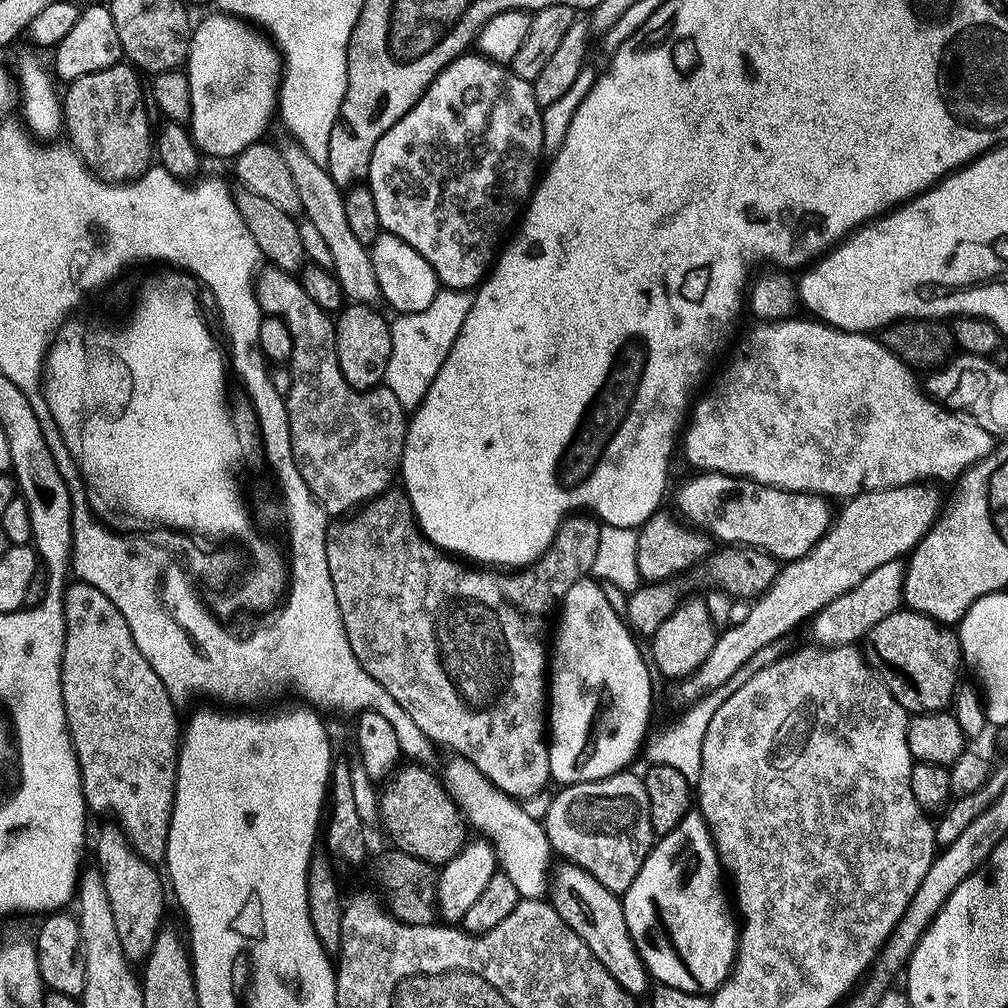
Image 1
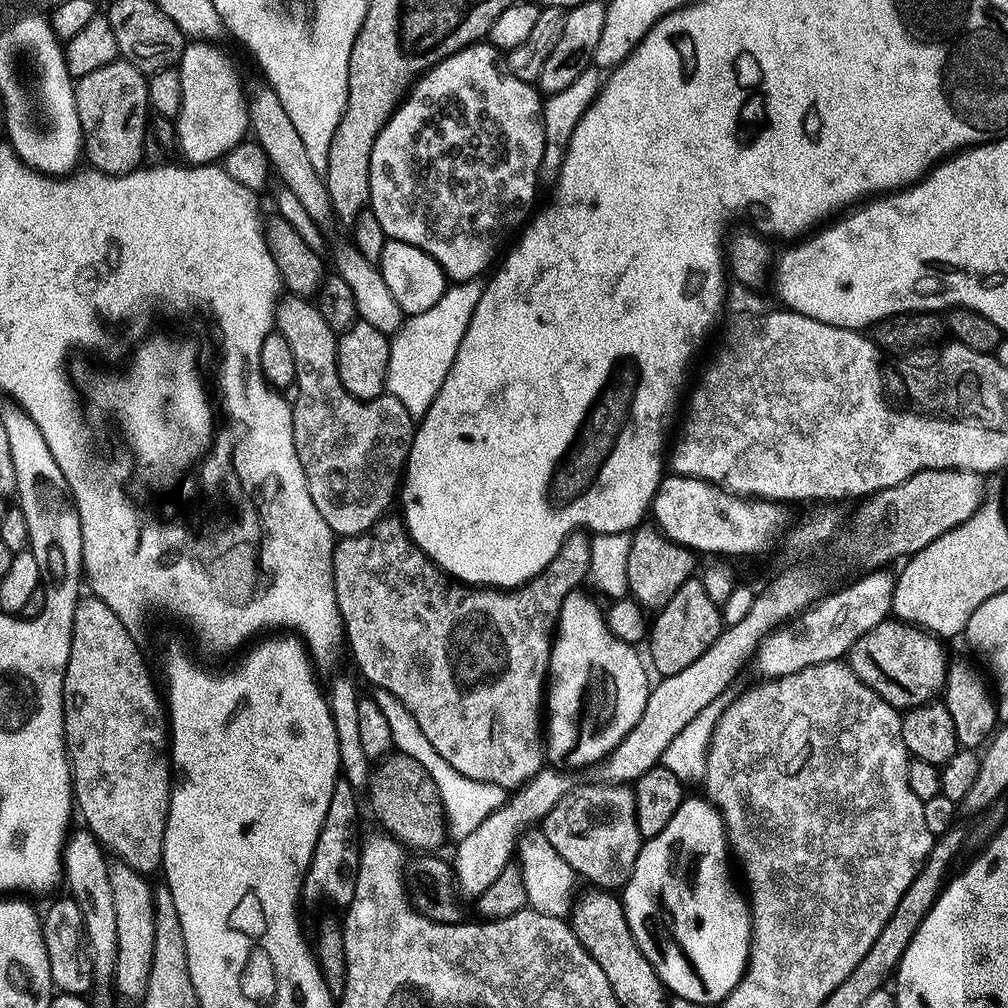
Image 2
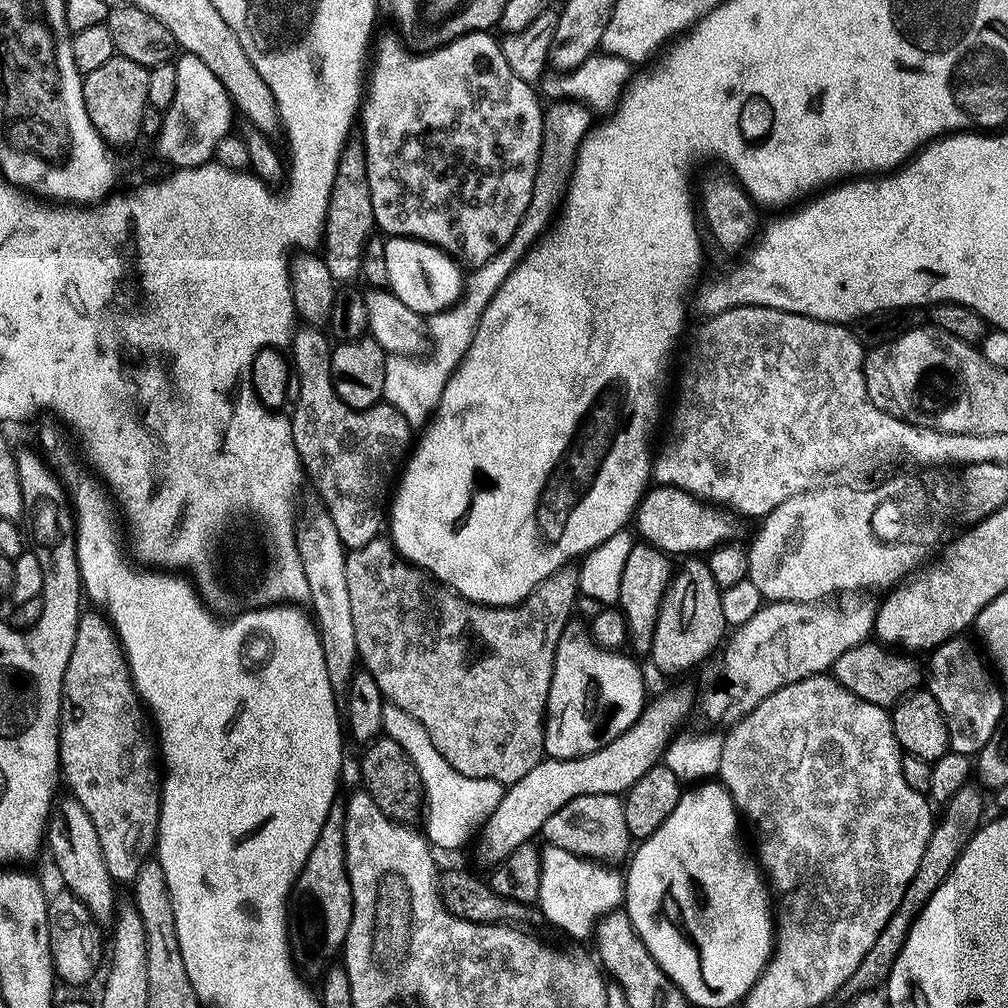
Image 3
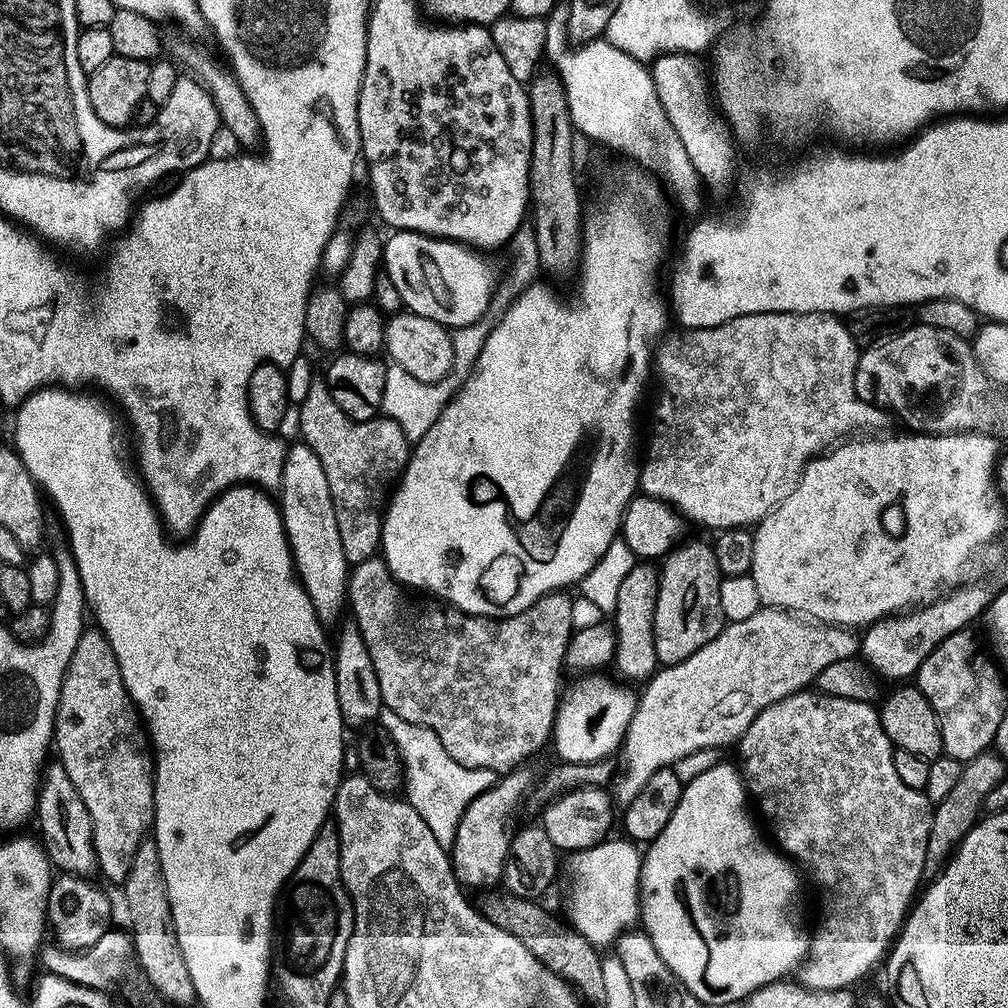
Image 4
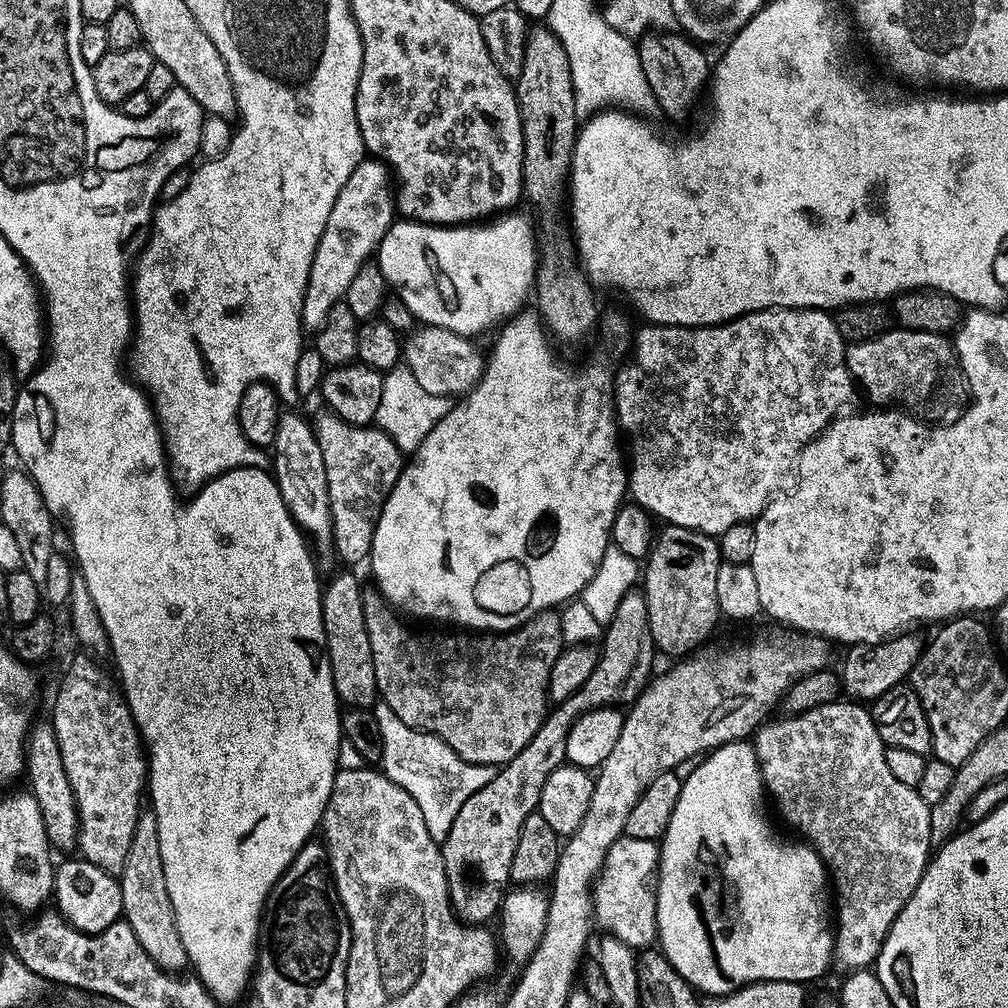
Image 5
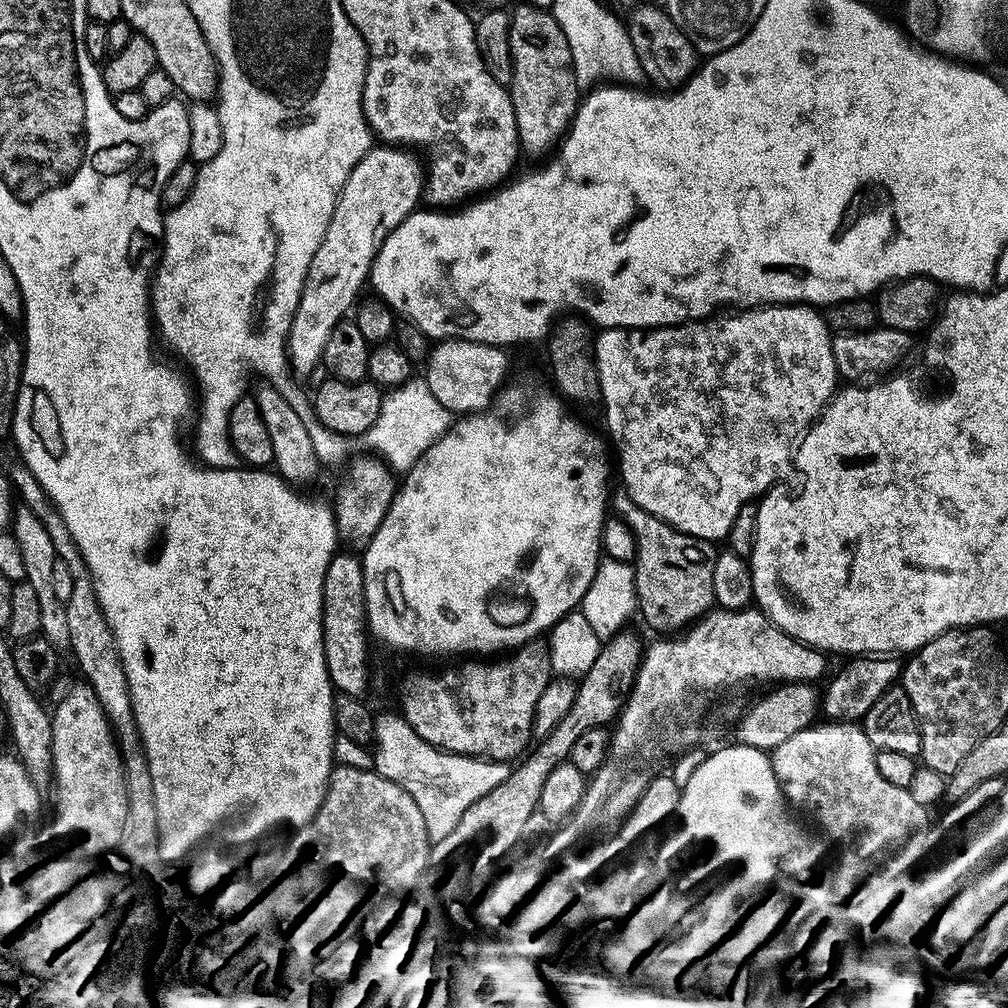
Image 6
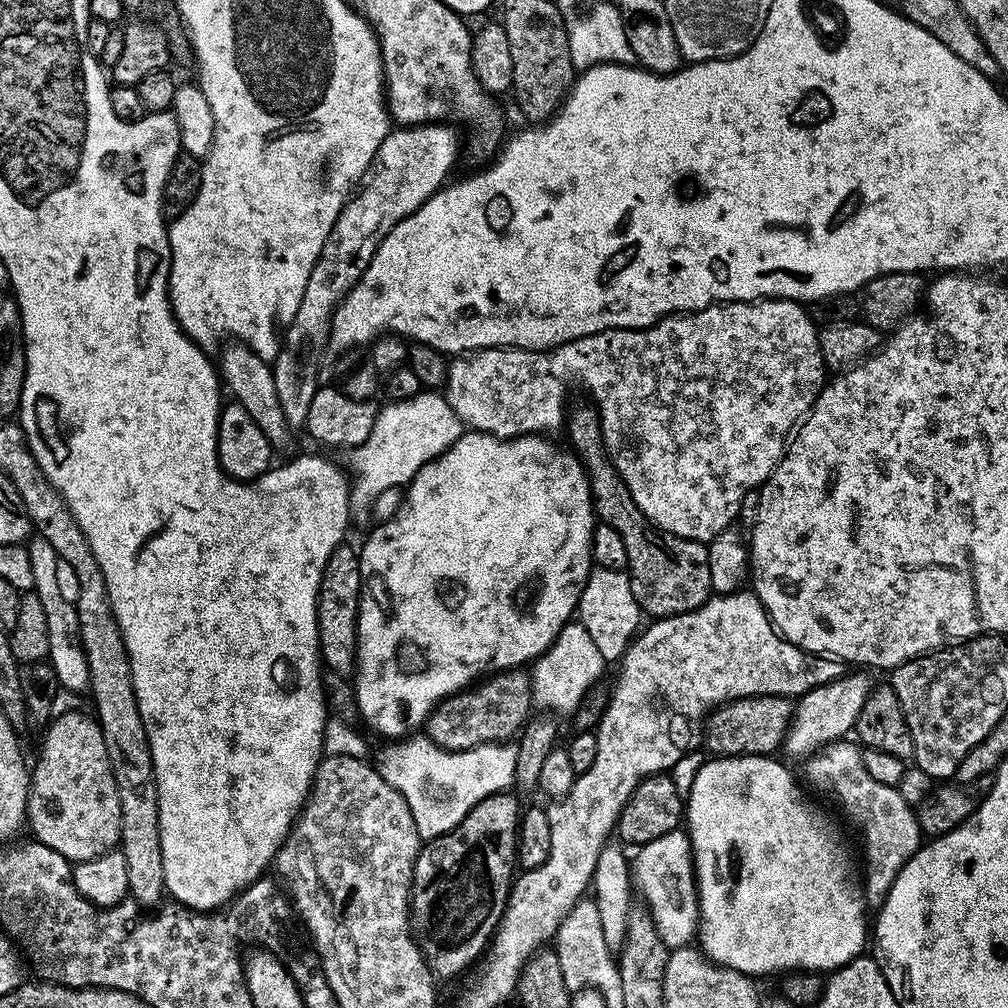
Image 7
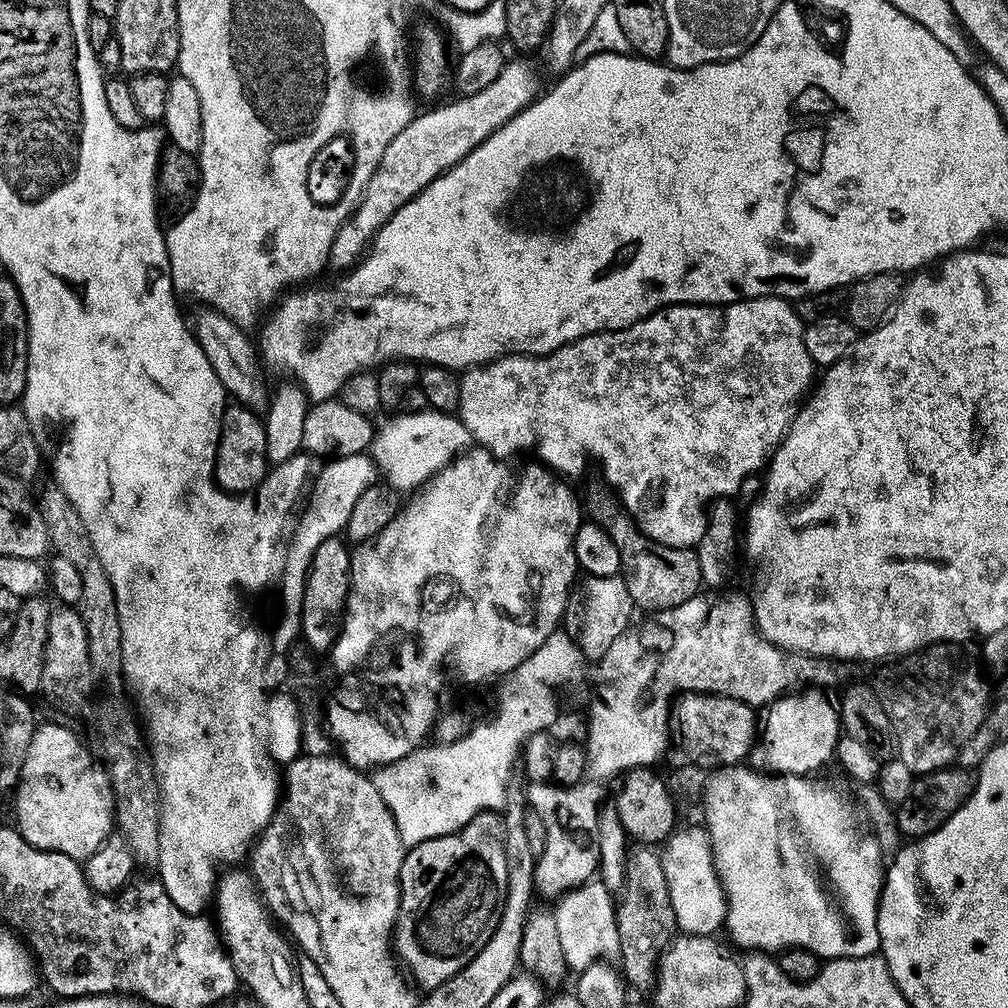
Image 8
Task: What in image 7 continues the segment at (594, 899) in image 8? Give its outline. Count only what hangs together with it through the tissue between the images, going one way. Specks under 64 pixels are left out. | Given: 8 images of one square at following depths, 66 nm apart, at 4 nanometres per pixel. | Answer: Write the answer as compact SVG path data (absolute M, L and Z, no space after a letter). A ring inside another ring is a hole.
M594 899L580 900L563 919L554 937L554 950L558 954L568 992L576 993L584 988L596 988L608 996L618 996L622 992L619 965L606 942L604 926Z

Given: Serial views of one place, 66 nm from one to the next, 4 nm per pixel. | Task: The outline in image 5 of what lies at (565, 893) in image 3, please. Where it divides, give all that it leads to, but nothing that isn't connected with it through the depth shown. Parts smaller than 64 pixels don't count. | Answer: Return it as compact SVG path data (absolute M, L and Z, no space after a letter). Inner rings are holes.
M622 835L608 847L604 864L592 886L592 914L609 936L619 936L634 950L644 950L657 939L656 894L650 881L658 867L658 844Z

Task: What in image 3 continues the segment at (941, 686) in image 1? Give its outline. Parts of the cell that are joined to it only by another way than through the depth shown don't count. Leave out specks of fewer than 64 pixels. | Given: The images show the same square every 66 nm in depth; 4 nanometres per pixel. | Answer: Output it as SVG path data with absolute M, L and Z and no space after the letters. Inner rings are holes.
M867 640L853 649L847 650L831 666L831 675L846 690L872 705L879 708L891 709L895 707L905 696L911 695L921 687L924 680L923 669L913 661L913 657L898 653L889 652L882 644L874 640Z

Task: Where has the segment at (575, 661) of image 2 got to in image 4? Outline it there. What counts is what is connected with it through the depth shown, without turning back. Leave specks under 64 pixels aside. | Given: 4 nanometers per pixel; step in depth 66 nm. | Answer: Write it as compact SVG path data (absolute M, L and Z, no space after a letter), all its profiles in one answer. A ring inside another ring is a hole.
M584 674L572 689L563 693L562 699L556 710L556 726L552 730L551 743L556 743L556 752L559 759L566 764L595 764L609 759L612 751L619 749L624 743L625 732L631 716L634 715L637 703L637 693L615 684L612 680L600 676L604 674Z

